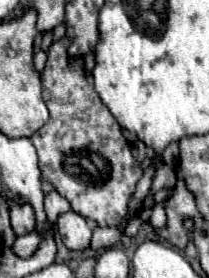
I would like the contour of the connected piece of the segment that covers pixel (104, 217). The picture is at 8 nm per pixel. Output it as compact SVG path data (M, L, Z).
M62 37L48 49L48 61L42 71L42 97L46 99L50 121L30 139L38 151L42 181L50 181L70 201L72 211L96 221L100 227L118 227L144 171L134 159L122 127L94 91L92 73L84 71L84 59L68 55L70 45L72 39Z

